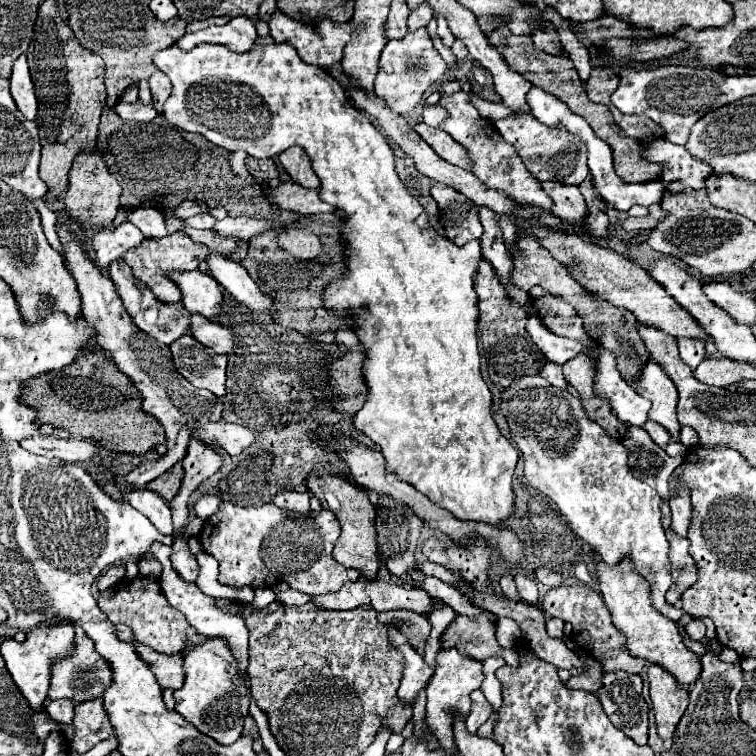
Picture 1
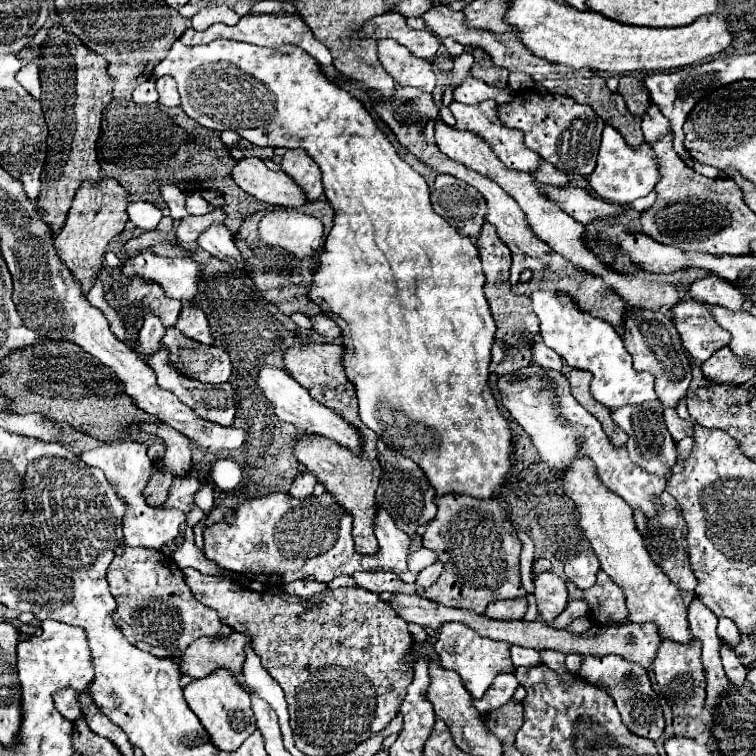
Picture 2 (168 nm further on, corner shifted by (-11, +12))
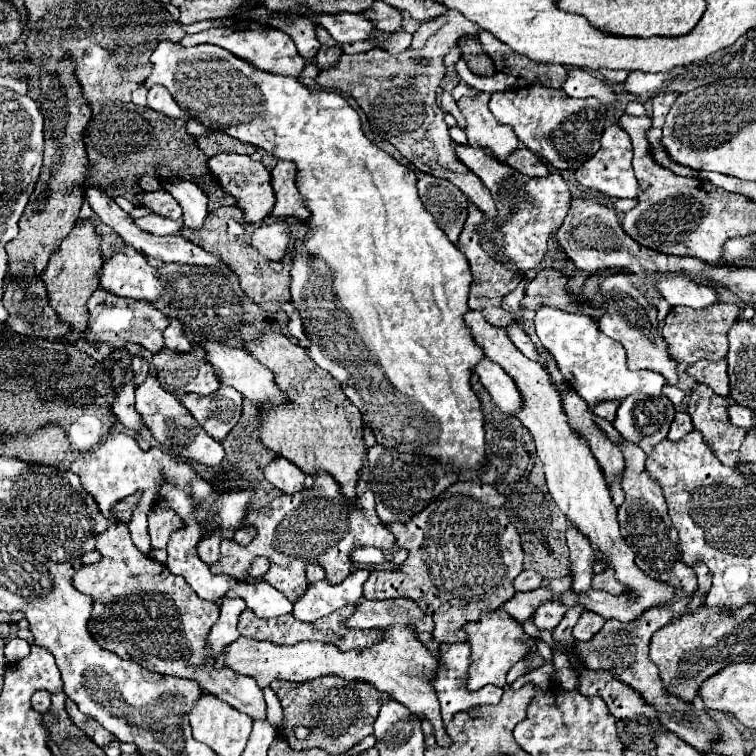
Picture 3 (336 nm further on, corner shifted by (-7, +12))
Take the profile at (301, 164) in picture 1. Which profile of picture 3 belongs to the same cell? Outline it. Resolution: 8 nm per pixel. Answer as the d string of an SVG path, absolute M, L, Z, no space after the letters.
M278 160L278 164L272 170L272 188L276 192L276 206L272 210L272 216L276 218L296 216L300 220L306 220L310 216L310 210L306 208L306 202L298 192L296 164L288 160Z

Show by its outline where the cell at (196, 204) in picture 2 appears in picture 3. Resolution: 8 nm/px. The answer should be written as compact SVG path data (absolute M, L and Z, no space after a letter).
M148 192L144 198L142 198L144 206L152 208L154 214L160 214L160 216L166 216L166 218L182 218L182 210L180 210L180 204L178 200L168 194L168 192Z

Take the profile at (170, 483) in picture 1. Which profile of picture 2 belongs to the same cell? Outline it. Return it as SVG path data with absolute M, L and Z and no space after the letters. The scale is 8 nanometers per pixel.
M156 462L154 474L152 474L152 478L148 480L148 484L146 484L144 492L142 492L144 498L146 498L146 502L148 502L148 506L156 508L156 506L164 504L172 480L174 480L172 474L166 468L162 468L162 462Z

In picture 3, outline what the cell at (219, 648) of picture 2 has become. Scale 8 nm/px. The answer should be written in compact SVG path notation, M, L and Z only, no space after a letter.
M392 624L386 628L384 640L368 650L348 650L340 652L332 644L322 642L300 642L294 646L276 646L270 642L260 642L240 636L226 648L226 666L238 674L246 674L256 680L260 688L270 686L272 680L284 678L290 682L308 682L316 676L338 674L346 680L368 680L382 692L388 692L394 700L408 706L416 716L426 718L434 726L434 734L440 746L450 746L452 738L446 734L436 690L432 688L432 676L438 672L438 660L426 650L426 646L416 638L414 628L404 628L402 624Z

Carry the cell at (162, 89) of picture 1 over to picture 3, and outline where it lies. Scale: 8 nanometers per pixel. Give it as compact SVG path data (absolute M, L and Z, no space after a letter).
M152 86L148 90L148 108L154 108L154 110L164 112L166 116L174 116L174 118L186 116L186 112L178 108L172 94L164 86Z

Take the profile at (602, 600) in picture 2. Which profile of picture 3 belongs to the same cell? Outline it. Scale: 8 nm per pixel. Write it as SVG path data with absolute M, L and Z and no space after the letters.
M606 568L604 572L600 572L600 574L594 574L594 578L592 578L592 588L594 590L604 590L604 592L608 592L608 594L622 594L626 588L614 578L614 572L612 572L612 568Z

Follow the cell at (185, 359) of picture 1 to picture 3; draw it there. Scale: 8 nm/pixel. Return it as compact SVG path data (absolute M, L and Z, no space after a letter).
M164 346L152 356L152 366L162 388L174 396L188 392L206 396L220 388L220 378L212 364L196 358L192 352L172 352Z

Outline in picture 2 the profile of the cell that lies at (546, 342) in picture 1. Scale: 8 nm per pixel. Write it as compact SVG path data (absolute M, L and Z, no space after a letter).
M538 290L532 296L536 316L540 318L540 334L544 344L556 350L570 368L588 370L592 374L592 398L614 410L626 404L642 404L656 400L654 376L648 372L638 372L632 368L632 356L622 344L620 334L608 326L604 320L590 316L574 308L574 304L562 304L552 290Z

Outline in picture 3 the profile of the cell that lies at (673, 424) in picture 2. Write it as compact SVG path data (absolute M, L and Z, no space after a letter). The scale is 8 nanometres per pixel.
M676 412L674 422L672 422L672 426L670 426L670 432L668 432L668 440L676 442L676 440L684 438L684 436L686 436L688 432L692 432L692 430L694 430L694 426L692 426L690 416L688 416L686 412Z

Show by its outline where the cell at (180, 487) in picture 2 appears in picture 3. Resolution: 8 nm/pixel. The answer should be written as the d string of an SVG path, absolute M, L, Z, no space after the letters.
M164 502L156 504L150 514L148 514L148 530L150 530L150 538L152 538L152 548L154 550L164 550L168 544L166 538L184 528L184 520L180 516L176 516L176 512L172 508L168 508Z

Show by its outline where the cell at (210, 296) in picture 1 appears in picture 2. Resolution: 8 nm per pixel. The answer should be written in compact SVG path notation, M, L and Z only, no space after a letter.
M148 250L132 256L124 266L122 274L126 278L140 278L144 282L154 282L164 288L168 298L188 302L198 294L198 274L200 264L192 258L162 258Z

